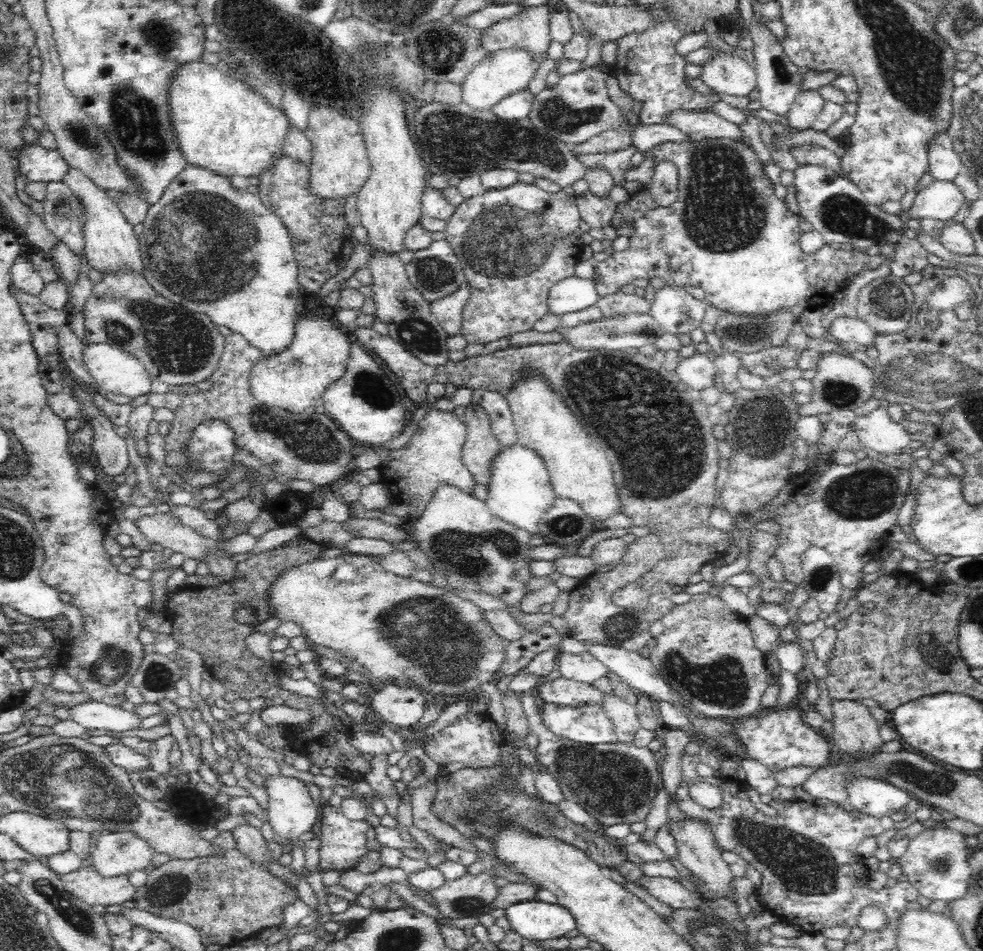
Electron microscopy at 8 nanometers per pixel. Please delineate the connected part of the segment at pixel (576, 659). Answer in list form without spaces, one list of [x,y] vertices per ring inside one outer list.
[[[560,651],[557,657],[557,669],[564,679],[580,683],[593,684],[606,677],[611,671],[592,654],[568,654]]]

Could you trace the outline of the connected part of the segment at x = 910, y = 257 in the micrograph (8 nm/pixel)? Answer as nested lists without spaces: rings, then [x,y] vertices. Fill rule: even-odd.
[[[905,234],[898,240],[895,255],[892,255],[891,274],[902,279],[912,273],[922,273],[928,266],[928,252],[916,239]]]

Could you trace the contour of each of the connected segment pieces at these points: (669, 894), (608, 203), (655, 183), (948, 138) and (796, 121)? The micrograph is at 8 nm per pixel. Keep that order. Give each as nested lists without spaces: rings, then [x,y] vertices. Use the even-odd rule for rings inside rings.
[[[642,876],[634,883],[646,888],[650,895],[671,908],[697,909],[703,907],[702,900],[695,897],[692,891],[686,889],[681,882],[671,878]]]
[[[588,190],[575,197],[581,220],[590,225],[590,228],[603,228],[612,224],[617,205],[609,196],[599,198]]]
[[[664,160],[654,168],[651,182],[643,188],[649,190],[653,205],[668,207],[678,199],[678,184],[678,168]]]
[[[948,131],[936,136],[936,142],[931,144],[931,151],[928,152],[928,161],[930,176],[933,180],[930,180],[927,186],[932,186],[934,182],[958,181],[963,163],[960,156],[957,156],[953,137]]]
[[[818,89],[800,91],[788,112],[789,126],[800,132],[813,128],[814,121],[820,114],[824,102],[824,97],[820,95]]]

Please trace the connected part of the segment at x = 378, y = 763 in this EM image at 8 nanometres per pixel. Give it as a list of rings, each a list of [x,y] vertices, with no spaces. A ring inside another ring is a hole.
[[[378,755],[370,761],[371,772],[364,778],[367,783],[382,796],[382,801],[386,805],[386,813],[397,817],[400,796],[393,781],[387,776],[389,755]]]

